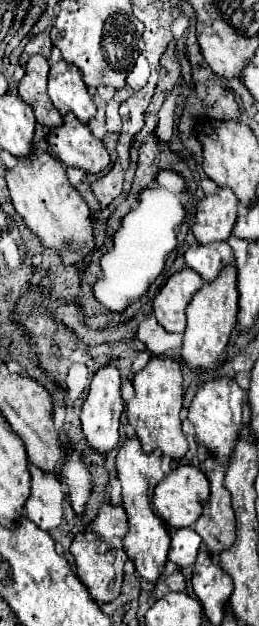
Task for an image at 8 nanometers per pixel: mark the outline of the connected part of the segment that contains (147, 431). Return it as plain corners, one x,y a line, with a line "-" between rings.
153,358
141,372
135,374
133,388
135,396
127,402
127,418
135,428
135,434
147,454
159,450
163,456
169,456
173,462
179,462
187,450
187,438
181,432
181,408
183,408
183,386
181,386
181,368
171,358

